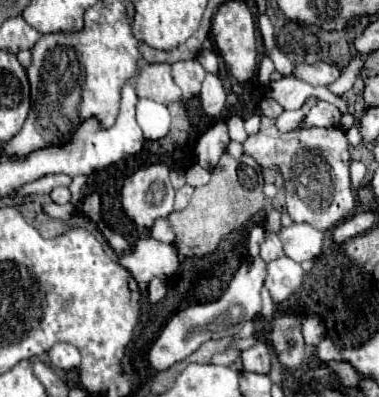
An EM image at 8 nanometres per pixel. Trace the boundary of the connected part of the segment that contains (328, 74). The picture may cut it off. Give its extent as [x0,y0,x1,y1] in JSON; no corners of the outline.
[293,63,339,85]

